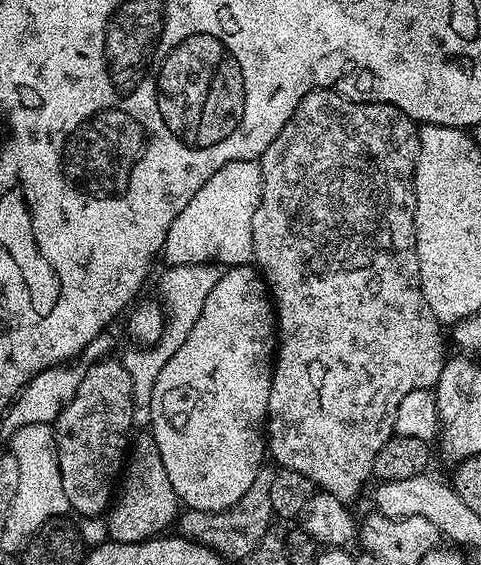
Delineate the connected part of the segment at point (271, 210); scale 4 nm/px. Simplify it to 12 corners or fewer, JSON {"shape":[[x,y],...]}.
{"shape":[[305,95],[264,149],[265,434],[351,501],[443,328],[418,127]]}

